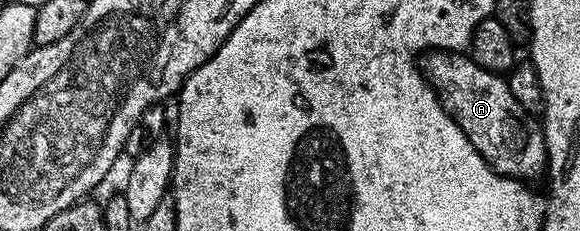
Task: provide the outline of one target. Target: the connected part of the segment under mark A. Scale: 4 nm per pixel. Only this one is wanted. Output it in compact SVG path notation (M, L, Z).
M432 50L427 53L423 61L422 71L431 84L432 89L436 91L436 96L440 99L440 105L448 111L454 118L456 125L466 134L466 138L482 154L482 158L499 176L508 176L512 180L522 180L533 182L545 175L546 165L548 163L548 147L544 145L544 130L539 119L534 118L533 113L527 112L510 94L510 86L503 75L482 70L472 61L471 55L453 54L451 52L441 52Z

